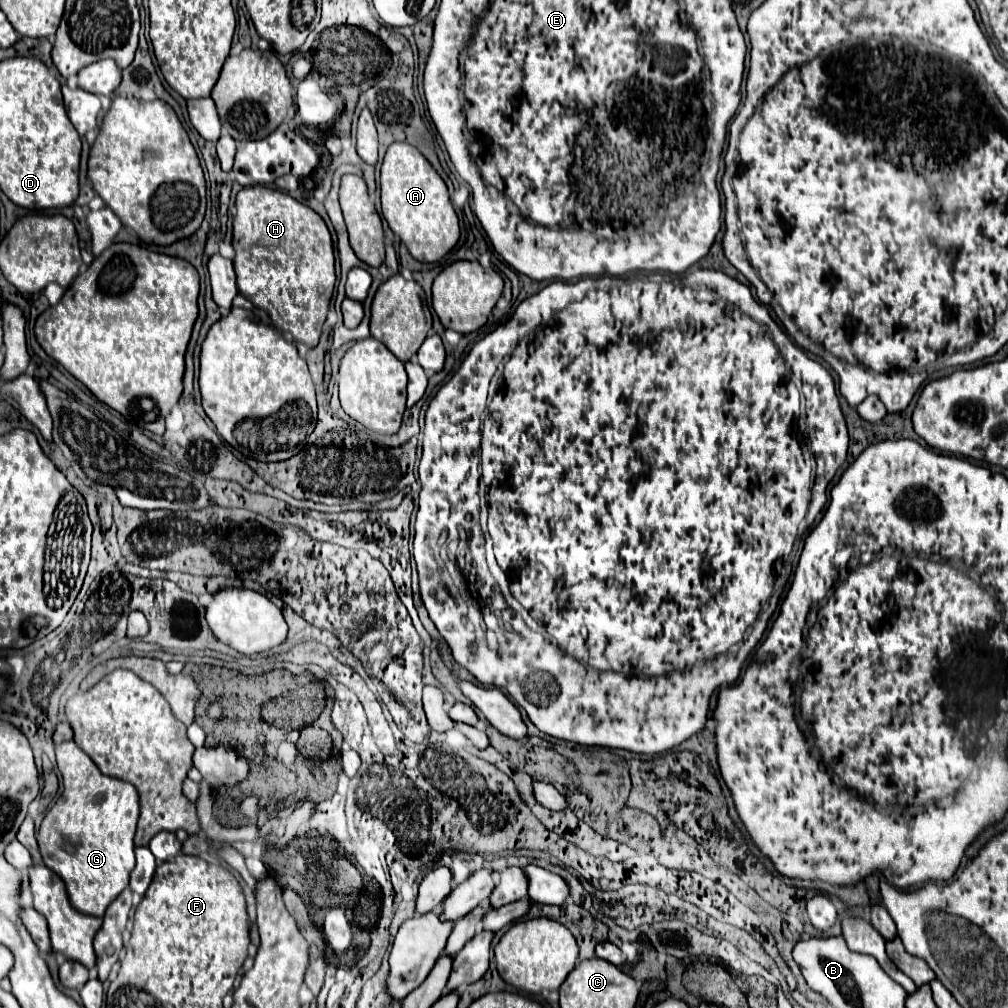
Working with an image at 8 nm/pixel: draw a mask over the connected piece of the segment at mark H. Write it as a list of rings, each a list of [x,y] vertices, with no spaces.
[[[262,185],[242,189],[236,195],[236,209],[238,213],[232,223],[234,229],[232,245],[236,251],[234,269],[238,275],[240,295],[244,295],[252,305],[264,309],[278,329],[292,333],[294,341],[302,341],[308,347],[316,347],[336,285],[334,245],[324,219],[310,207],[292,199],[290,195]]]

